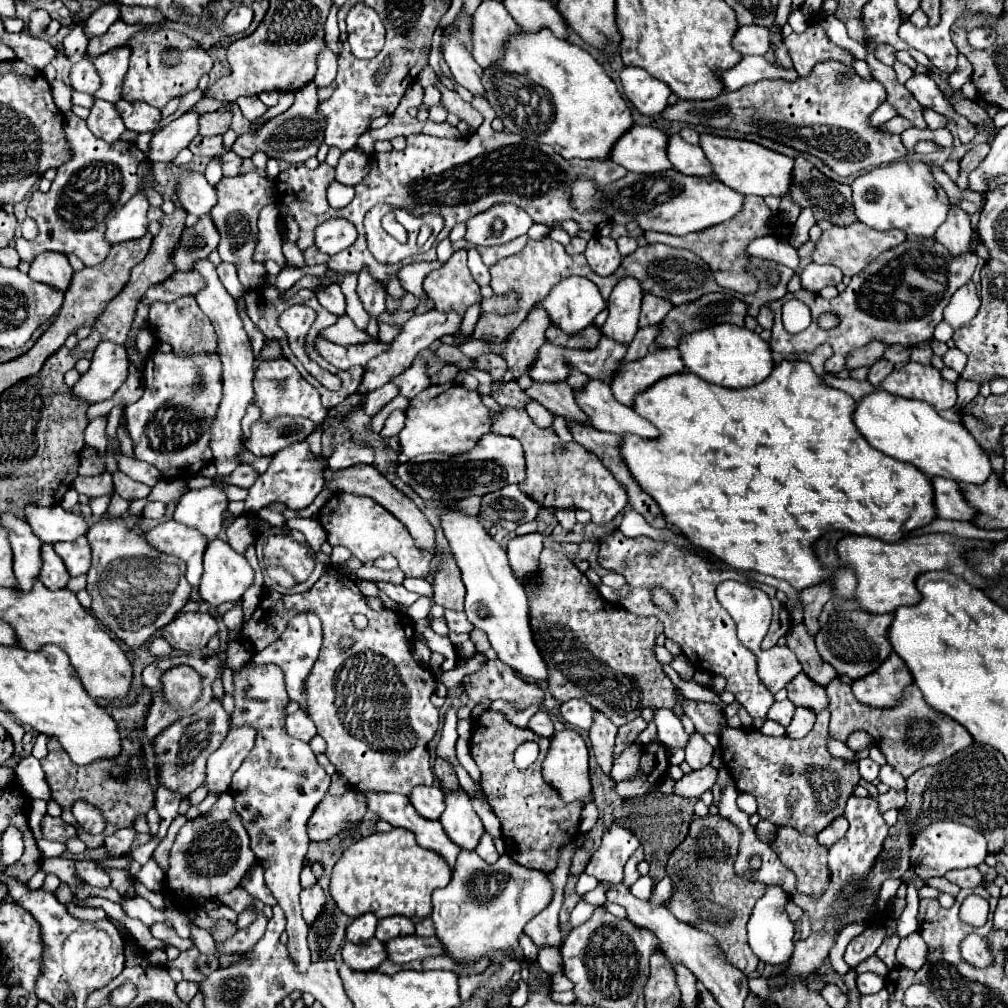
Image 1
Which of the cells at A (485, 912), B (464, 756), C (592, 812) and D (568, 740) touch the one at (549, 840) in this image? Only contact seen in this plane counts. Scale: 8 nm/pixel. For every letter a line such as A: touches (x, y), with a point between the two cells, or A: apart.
A: touches (522, 864)
B: touches (474, 762)
C: touches (581, 810)
D: touches (552, 785)

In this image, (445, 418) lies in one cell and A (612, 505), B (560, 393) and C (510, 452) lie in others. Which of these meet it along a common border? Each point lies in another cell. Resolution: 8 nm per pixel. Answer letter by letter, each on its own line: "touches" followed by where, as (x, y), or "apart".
A: touches (491, 421)
B: apart
C: touches (452, 454)

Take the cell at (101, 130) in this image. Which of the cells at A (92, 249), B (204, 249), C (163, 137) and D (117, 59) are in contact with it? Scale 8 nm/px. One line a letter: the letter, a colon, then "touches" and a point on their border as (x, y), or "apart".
A: touches (98, 137)
B: apart
C: apart
D: touches (105, 100)

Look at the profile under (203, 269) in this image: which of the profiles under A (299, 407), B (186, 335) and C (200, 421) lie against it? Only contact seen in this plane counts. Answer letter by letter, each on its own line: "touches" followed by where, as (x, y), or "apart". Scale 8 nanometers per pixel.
A: touches (253, 386)
B: touches (210, 322)
C: touches (218, 405)

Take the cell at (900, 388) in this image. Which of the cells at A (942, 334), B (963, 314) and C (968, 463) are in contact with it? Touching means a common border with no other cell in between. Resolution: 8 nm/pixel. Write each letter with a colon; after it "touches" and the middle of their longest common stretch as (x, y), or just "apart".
A: apart
B: apart
C: touches (909, 398)

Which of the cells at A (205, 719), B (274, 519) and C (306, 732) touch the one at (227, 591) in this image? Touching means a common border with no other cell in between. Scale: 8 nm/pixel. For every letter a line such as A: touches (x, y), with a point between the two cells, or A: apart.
A: apart
B: apart
C: apart

